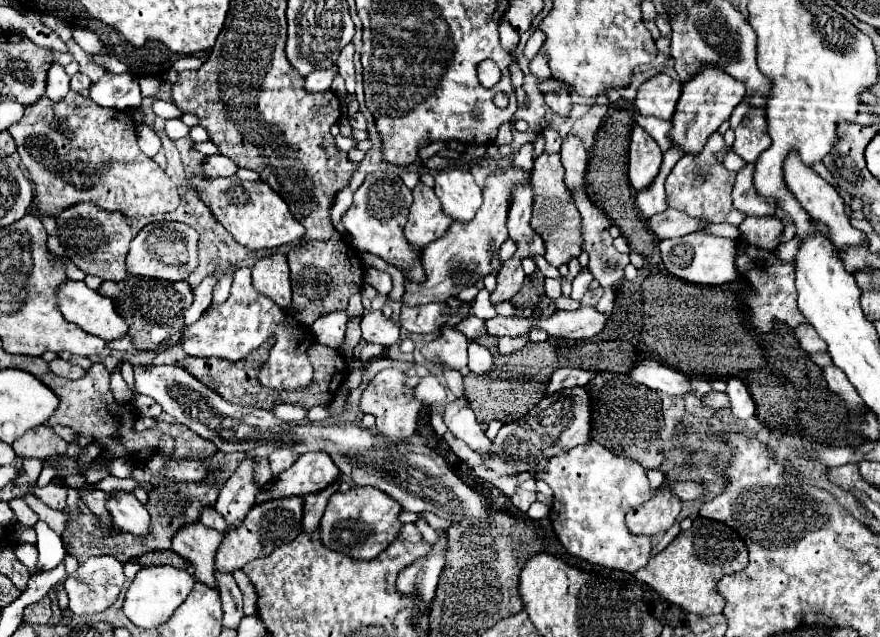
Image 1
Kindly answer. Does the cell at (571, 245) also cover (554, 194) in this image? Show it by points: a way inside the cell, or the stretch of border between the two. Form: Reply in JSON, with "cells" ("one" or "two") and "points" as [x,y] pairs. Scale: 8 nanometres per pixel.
{"cells":"one","points":[[558,220]]}

